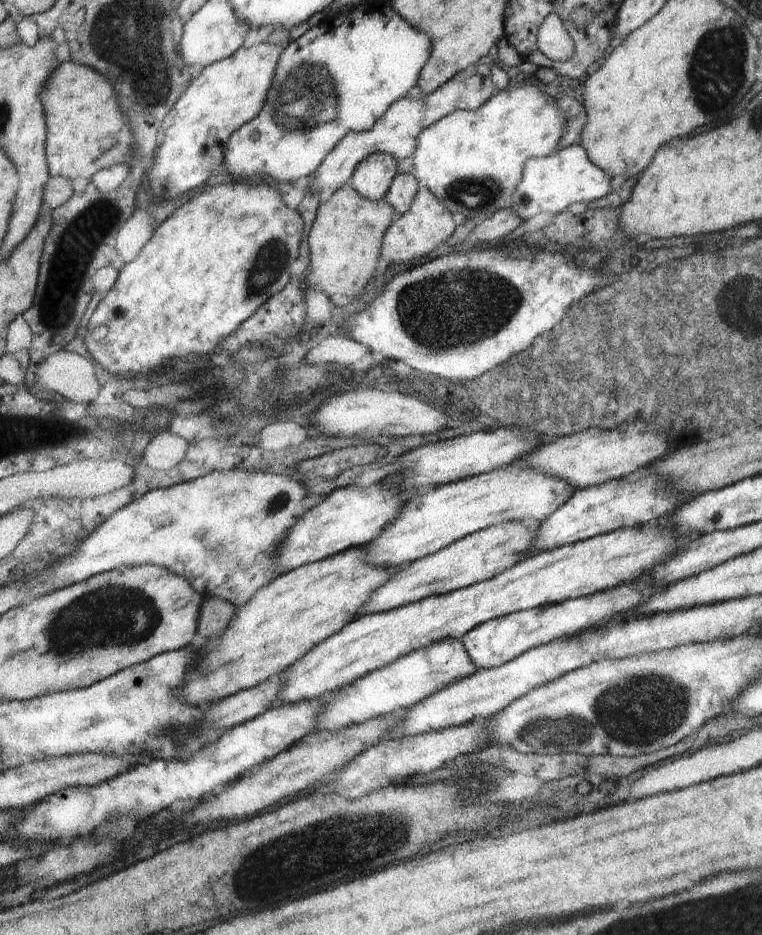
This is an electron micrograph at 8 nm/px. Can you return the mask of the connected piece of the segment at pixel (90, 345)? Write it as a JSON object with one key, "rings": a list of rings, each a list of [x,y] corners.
{"rings":[[[230,179],[228,182],[212,186],[210,190],[204,190],[200,194],[196,194],[192,200],[186,202],[186,206],[180,206],[170,218],[166,218],[156,228],[154,238],[144,245],[139,256],[132,262],[124,264],[124,267],[119,272],[116,284],[103,296],[89,319],[84,344],[87,351],[92,355],[93,360],[112,374],[122,373],[130,377],[141,377],[148,374],[152,375],[156,368],[160,370],[160,364],[164,360],[168,360],[168,358],[188,356],[188,354],[212,355],[216,352],[214,350],[216,344],[219,344],[224,337],[232,334],[266,300],[280,292],[293,275],[291,266],[299,258],[298,248],[300,248],[305,222],[296,209],[290,209],[286,206],[282,201],[282,195],[272,185],[271,182],[246,182],[244,180]]]}

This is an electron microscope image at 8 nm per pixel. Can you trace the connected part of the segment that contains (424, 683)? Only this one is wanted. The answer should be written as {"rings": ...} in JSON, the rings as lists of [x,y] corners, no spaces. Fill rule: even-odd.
{"rings":[[[444,639],[429,647],[418,649],[409,655],[396,659],[388,667],[372,671],[356,679],[334,694],[325,696],[321,714],[317,717],[317,730],[329,731],[381,717],[391,712],[409,709],[450,686],[454,681],[473,675],[479,668],[470,660],[461,639]]]}

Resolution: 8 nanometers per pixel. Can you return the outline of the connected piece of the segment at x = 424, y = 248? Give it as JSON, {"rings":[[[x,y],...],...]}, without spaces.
{"rings":[[[420,188],[415,194],[410,208],[404,214],[396,214],[386,231],[381,248],[381,256],[391,264],[408,262],[409,266],[428,259],[428,254],[456,230],[456,222],[452,213],[445,209],[444,203],[437,201],[430,189]]]}

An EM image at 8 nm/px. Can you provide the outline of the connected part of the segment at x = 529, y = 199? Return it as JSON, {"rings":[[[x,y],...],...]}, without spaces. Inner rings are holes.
{"rings":[[[577,142],[548,156],[529,158],[524,163],[521,181],[504,207],[510,207],[517,217],[521,218],[521,222],[542,212],[558,214],[566,210],[570,204],[576,202],[588,204],[612,193],[611,180],[612,177],[595,165],[590,160],[587,150]]]}

